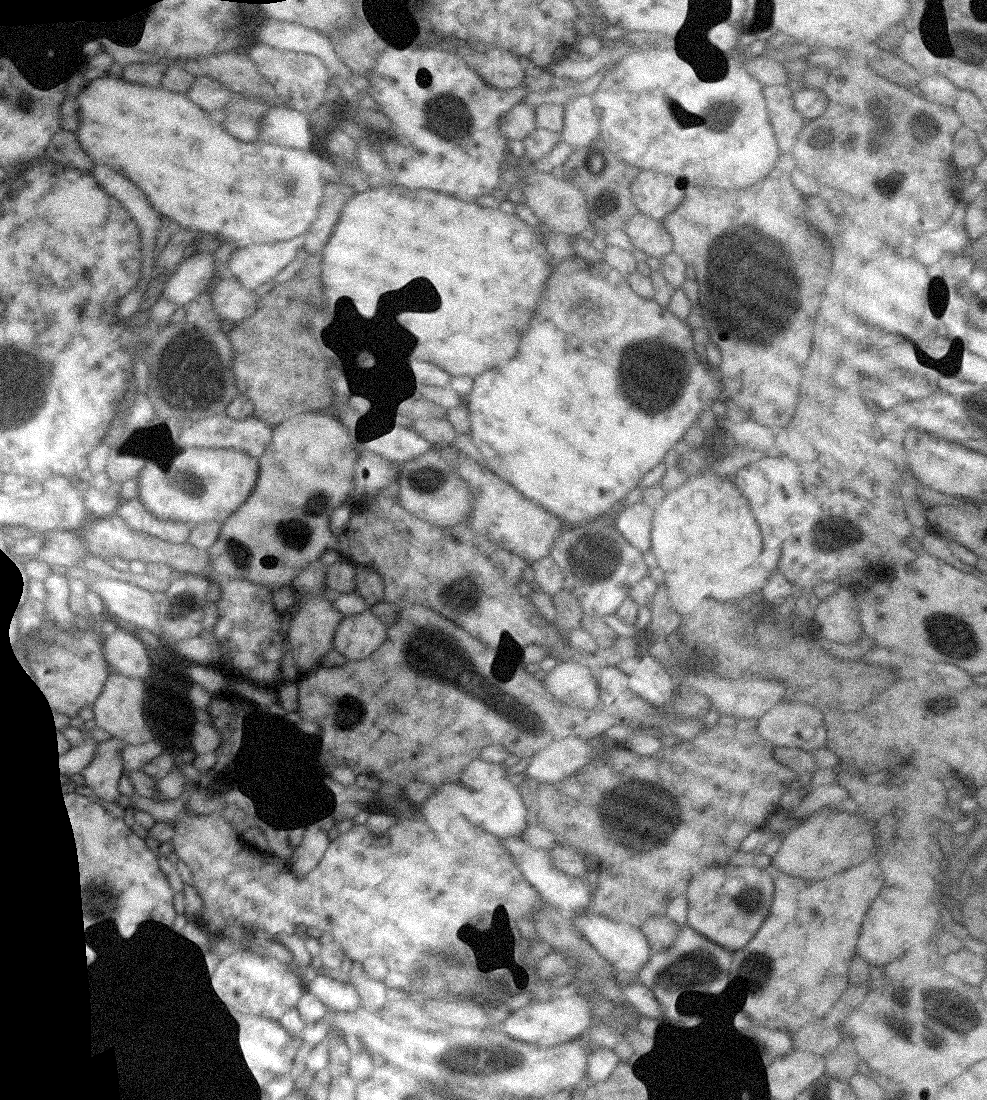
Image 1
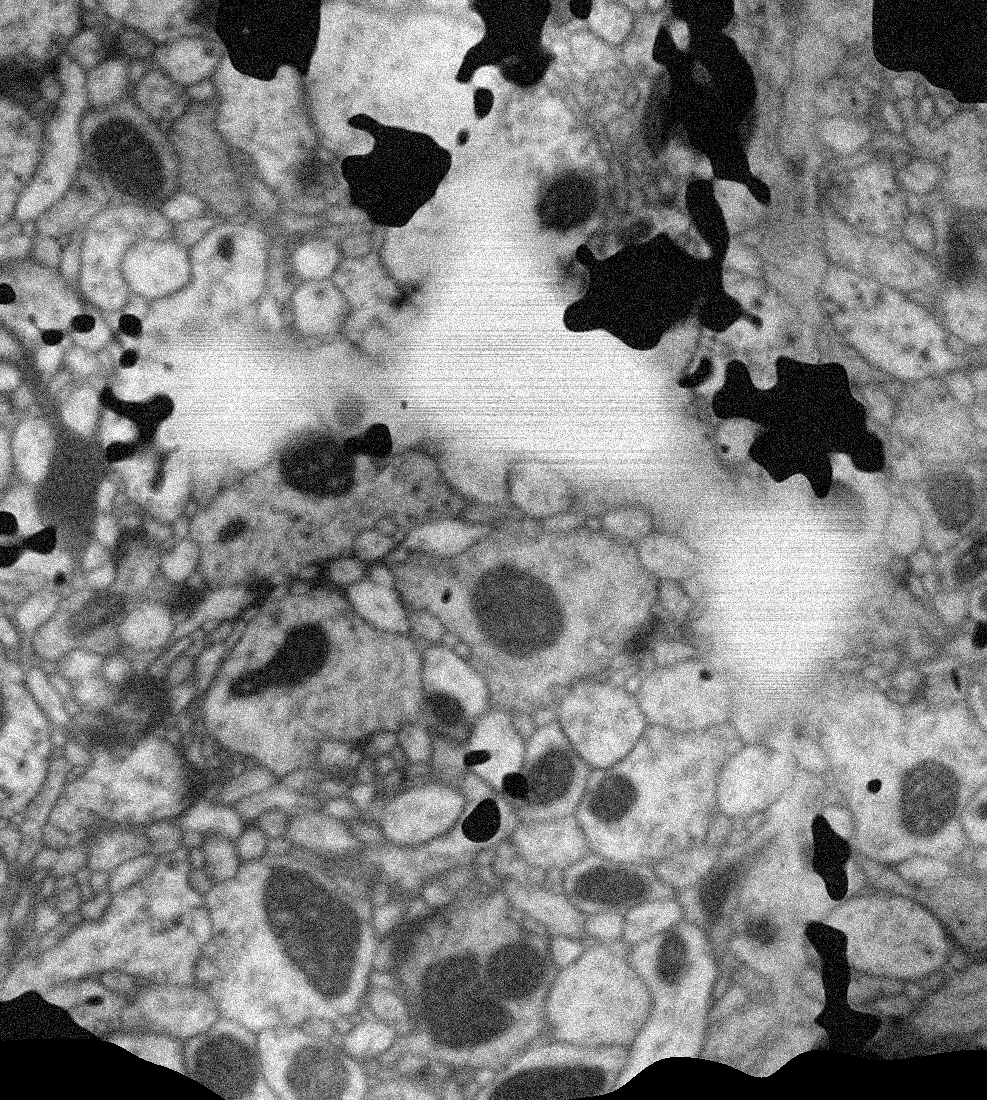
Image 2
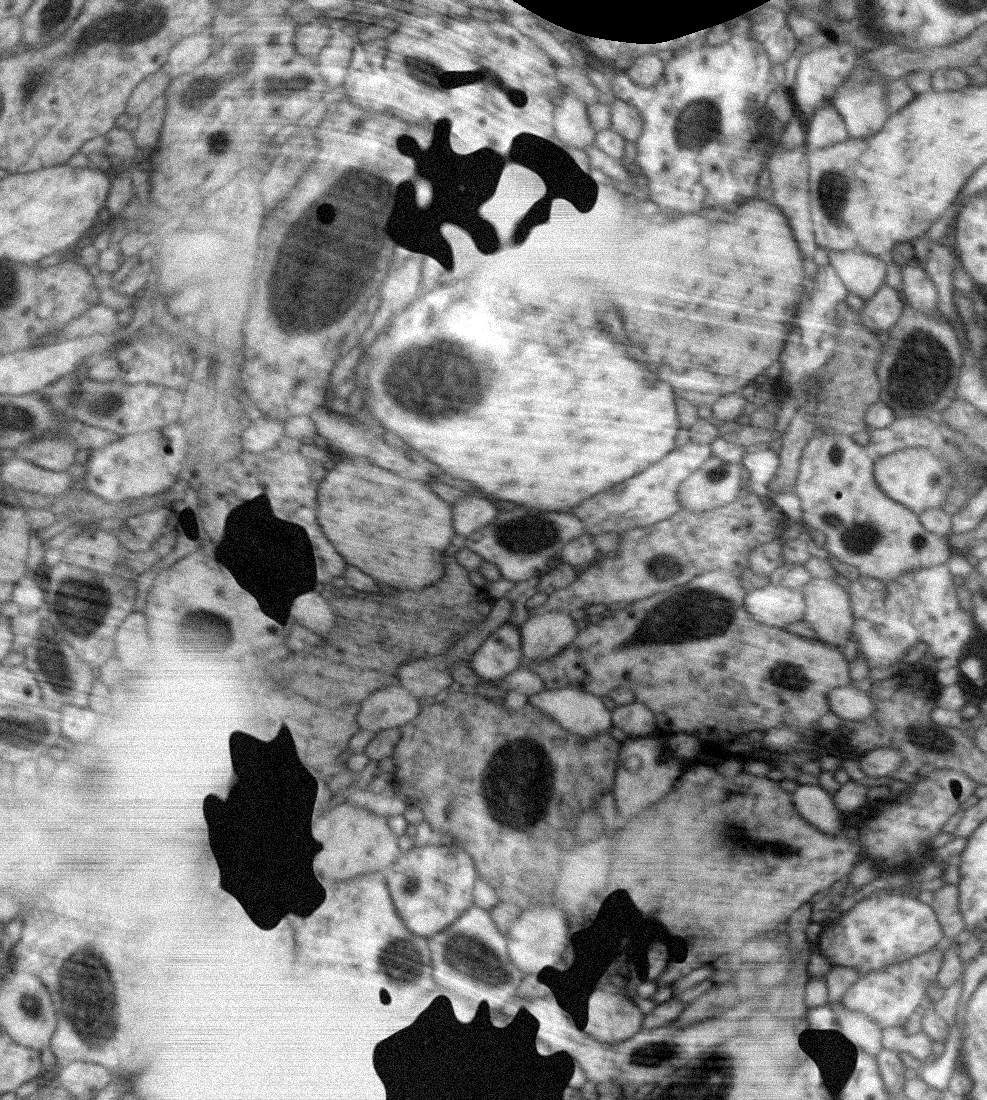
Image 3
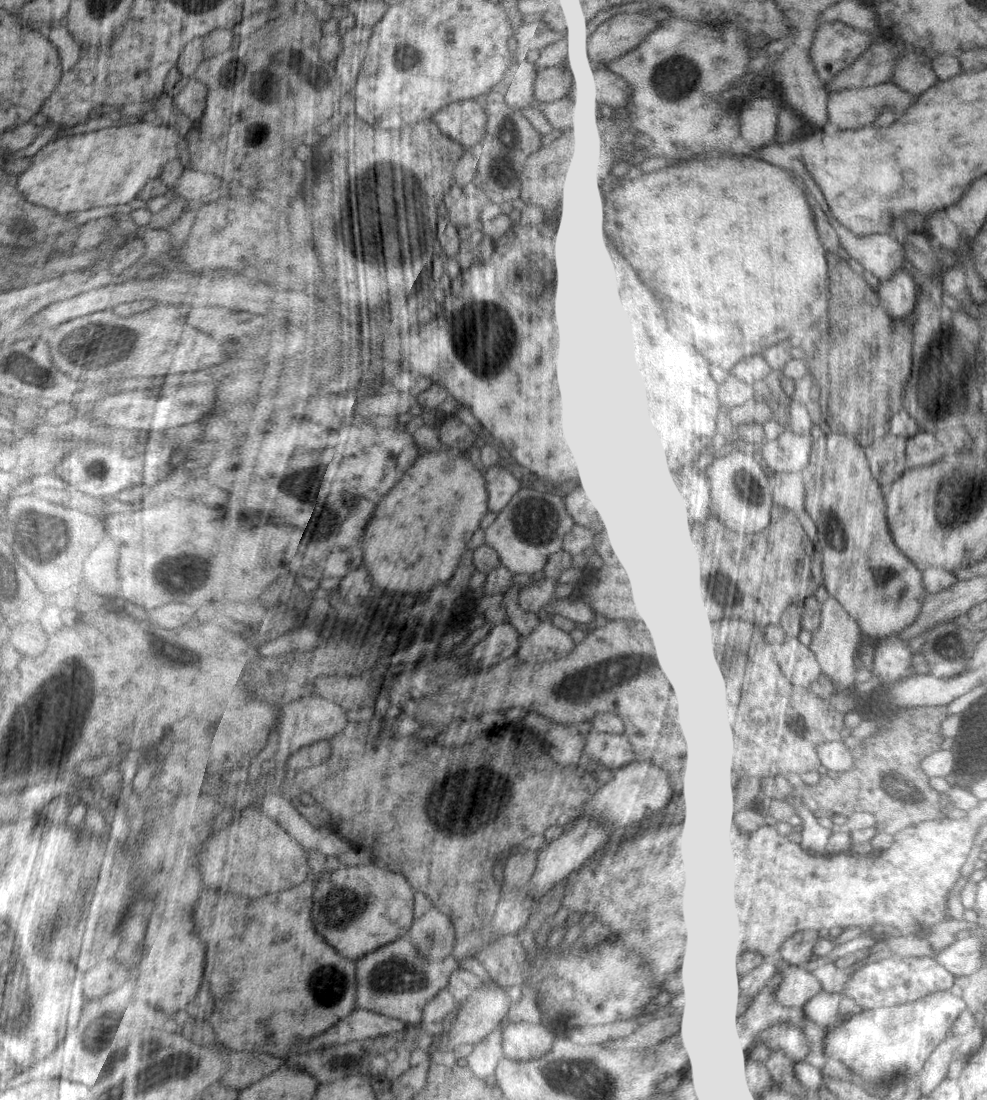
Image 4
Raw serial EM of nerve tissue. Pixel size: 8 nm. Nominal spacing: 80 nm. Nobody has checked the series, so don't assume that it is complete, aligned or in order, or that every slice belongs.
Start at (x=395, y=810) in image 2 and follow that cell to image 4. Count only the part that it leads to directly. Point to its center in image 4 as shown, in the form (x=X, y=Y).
(x=522, y=1042)

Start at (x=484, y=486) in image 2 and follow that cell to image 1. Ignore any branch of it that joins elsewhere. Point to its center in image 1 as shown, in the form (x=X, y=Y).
(x=575, y=686)

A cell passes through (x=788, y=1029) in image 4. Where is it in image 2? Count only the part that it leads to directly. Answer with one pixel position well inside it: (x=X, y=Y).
(x=152, y=928)

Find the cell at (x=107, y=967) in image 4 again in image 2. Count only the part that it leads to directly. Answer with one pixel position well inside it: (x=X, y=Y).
(x=840, y=821)

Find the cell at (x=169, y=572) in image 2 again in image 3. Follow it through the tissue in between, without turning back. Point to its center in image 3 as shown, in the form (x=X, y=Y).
(x=849, y=704)

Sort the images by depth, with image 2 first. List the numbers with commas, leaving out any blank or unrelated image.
2, 3, 1, 4

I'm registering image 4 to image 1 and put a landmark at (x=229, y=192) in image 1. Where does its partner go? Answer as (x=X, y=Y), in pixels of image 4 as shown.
(x=902, y=177)

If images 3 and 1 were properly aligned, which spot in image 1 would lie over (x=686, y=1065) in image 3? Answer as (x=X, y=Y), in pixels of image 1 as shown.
(x=447, y=1074)

